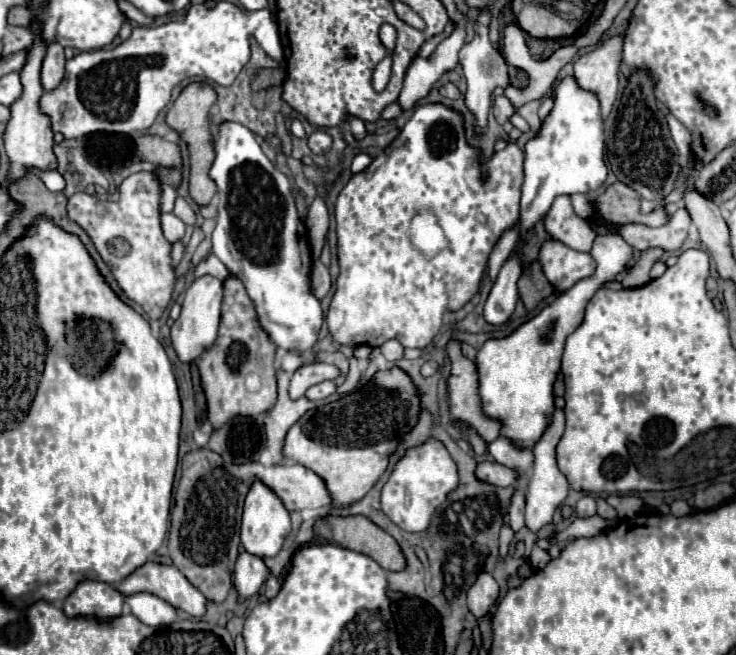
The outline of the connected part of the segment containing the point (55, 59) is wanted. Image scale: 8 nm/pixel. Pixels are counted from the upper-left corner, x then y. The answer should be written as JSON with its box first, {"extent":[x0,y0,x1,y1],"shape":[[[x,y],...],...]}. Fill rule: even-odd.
{"extent":[41,43,65,91],"shape":[[[57,43],[47,45],[47,53],[41,65],[41,85],[43,91],[53,91],[61,79],[63,79],[63,71],[65,71],[65,57],[63,57],[63,47]]]}

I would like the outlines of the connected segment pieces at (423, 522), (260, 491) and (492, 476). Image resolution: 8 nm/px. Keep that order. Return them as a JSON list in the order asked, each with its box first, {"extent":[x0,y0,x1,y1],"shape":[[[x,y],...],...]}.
[{"extent":[381,439,459,533],"shape":[[[427,439],[427,443],[407,449],[403,457],[393,465],[381,489],[381,509],[403,531],[409,533],[427,531],[431,519],[435,517],[435,511],[439,509],[443,499],[447,499],[447,495],[455,491],[457,485],[459,485],[457,465],[451,459],[451,455],[447,455],[447,447],[443,447],[439,439]]]},{"extent":[241,481,291,557],"shape":[[[255,481],[247,493],[242,514],[241,545],[243,549],[255,557],[275,557],[285,537],[289,535],[289,531],[291,531],[291,521],[289,521],[289,513],[283,507],[281,499],[269,487]]]},{"extent":[477,461,519,487],"shape":[[[485,461],[477,465],[477,477],[495,487],[509,487],[509,485],[515,485],[515,479],[519,479],[519,473],[515,469],[503,467],[501,463]]]}]

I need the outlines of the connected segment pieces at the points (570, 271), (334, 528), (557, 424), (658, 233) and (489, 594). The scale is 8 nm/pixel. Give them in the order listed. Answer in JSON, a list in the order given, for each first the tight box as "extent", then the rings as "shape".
[{"extent":[537,241,597,293],"shape":[[[545,241],[539,249],[537,261],[555,293],[563,293],[577,281],[591,277],[597,267],[589,253],[569,249],[559,241]]]},{"extent":[315,517,407,571],"shape":[[[323,517],[315,523],[315,543],[335,543],[339,547],[363,553],[371,559],[375,559],[385,571],[403,571],[407,567],[405,555],[399,547],[399,543],[385,533],[383,529],[379,529],[375,523],[371,523],[365,517]]]},{"extent":[525,409,569,533],"shape":[[[555,409],[551,425],[547,427],[541,441],[533,449],[535,463],[533,463],[533,477],[531,477],[529,487],[527,487],[527,509],[525,509],[525,527],[531,533],[537,533],[545,525],[549,525],[557,507],[567,499],[569,483],[567,483],[567,477],[559,471],[557,461],[555,461],[555,447],[563,435],[563,429],[565,429],[565,413],[563,413],[563,409]]]},{"extent":[619,209,691,251],"shape":[[[681,209],[681,215],[673,215],[669,223],[665,223],[663,227],[647,227],[641,223],[629,223],[619,229],[619,235],[637,251],[643,251],[649,247],[677,251],[687,237],[689,225],[691,225],[689,213]]]},{"extent":[467,573,499,617],"shape":[[[481,573],[467,593],[467,607],[475,617],[485,617],[499,599],[499,585],[489,573]]]}]

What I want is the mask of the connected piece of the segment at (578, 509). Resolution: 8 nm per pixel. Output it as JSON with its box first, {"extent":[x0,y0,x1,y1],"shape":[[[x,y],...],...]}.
{"extent":[575,495,595,519],"shape":[[[591,495],[581,497],[581,499],[577,501],[577,505],[575,505],[575,515],[577,515],[579,519],[587,519],[587,517],[595,515],[595,499],[593,499]]]}

